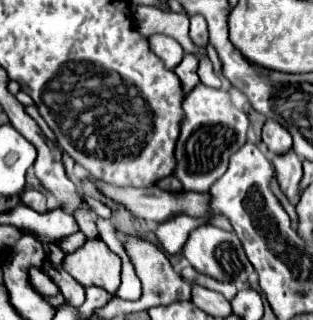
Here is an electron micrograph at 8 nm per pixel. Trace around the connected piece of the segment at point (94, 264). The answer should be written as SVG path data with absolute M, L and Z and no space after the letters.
M86 240L82 248L64 258L64 270L82 286L100 286L116 294L120 286L122 260L102 240Z

